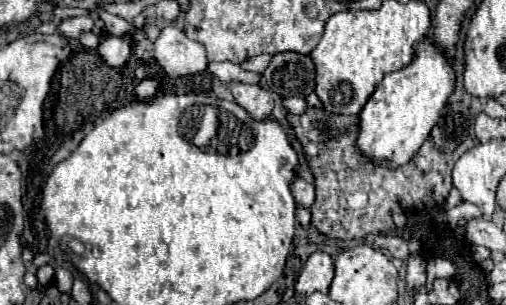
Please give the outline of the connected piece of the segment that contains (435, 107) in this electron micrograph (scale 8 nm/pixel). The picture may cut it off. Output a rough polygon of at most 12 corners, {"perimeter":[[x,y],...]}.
{"perimeter":[[432,36],[362,108],[360,150],[406,164],[454,86]]}

